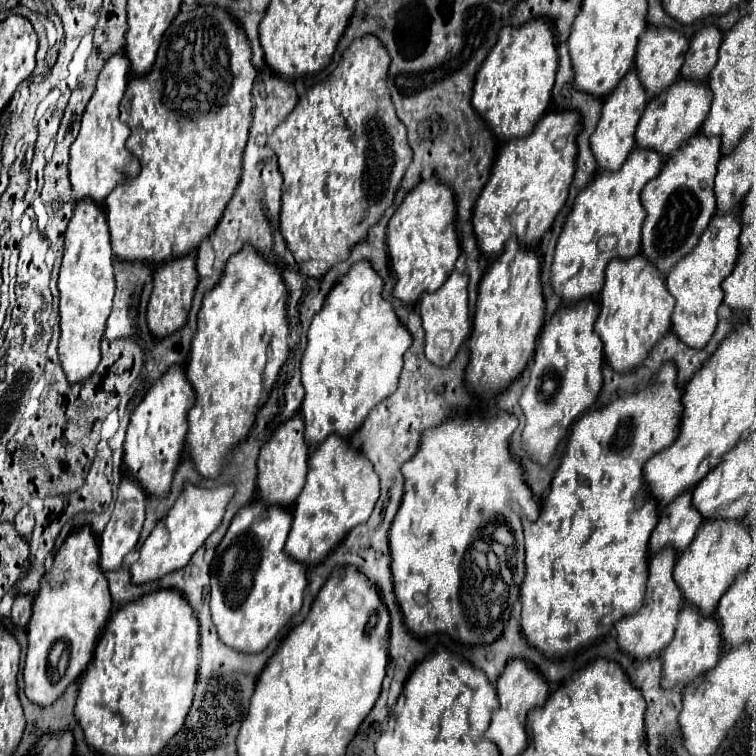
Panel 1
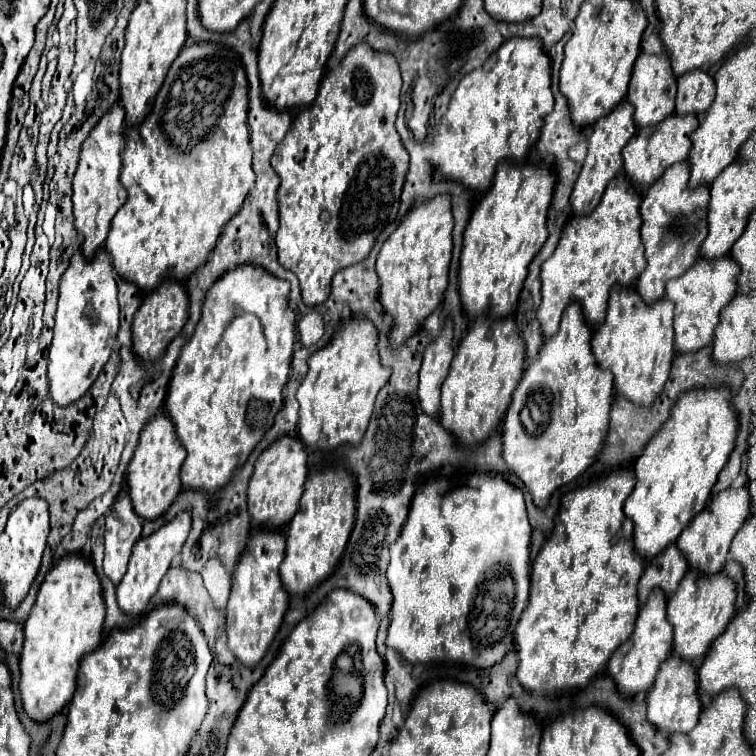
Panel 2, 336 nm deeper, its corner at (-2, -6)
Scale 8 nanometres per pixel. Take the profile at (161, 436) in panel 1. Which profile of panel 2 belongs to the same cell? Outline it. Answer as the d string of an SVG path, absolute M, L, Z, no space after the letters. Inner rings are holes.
M161 408L161 412L157 412L157 416L141 430L139 444L127 468L127 484L133 508L145 520L155 520L163 512L167 512L181 490L179 470L185 460L185 448L181 448L175 424L171 422L171 416L167 416L167 412Z

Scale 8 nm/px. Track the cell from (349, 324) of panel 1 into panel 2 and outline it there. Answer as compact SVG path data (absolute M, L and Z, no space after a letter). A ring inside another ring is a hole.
M353 316L341 324L331 342L311 354L307 374L297 390L299 434L305 446L335 448L341 444L359 444L375 404L377 392L389 382L391 370L383 370L377 352L377 328L367 318Z

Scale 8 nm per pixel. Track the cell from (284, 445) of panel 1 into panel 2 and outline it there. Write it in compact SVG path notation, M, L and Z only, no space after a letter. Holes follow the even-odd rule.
M281 436L277 438L257 460L251 482L249 482L249 514L253 526L267 526L267 528L279 528L287 524L293 518L293 512L297 512L297 504L303 494L303 484L307 478L307 452L301 444L301 440L293 436Z

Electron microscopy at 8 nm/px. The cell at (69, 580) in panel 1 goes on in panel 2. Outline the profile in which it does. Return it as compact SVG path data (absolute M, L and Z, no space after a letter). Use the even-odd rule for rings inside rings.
M79 554L63 556L47 572L25 622L19 690L29 718L43 722L69 704L77 686L81 658L101 644L103 620L105 600L93 564Z

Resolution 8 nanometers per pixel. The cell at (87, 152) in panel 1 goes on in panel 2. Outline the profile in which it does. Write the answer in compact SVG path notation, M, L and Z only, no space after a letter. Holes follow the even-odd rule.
M115 102L113 108L89 132L87 140L81 146L79 166L73 178L73 214L75 214L75 228L83 236L81 250L85 252L85 256L95 256L95 252L103 246L113 216L127 200L127 192L119 182L121 150L125 140L123 124L125 124L125 108L119 102Z

